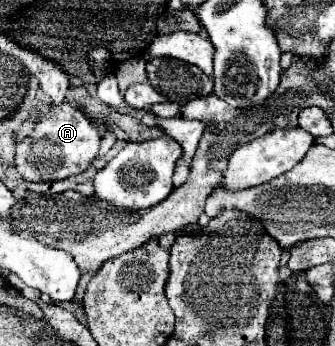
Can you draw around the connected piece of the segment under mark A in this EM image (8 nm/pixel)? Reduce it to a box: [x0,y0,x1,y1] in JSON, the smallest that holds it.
[16,104,100,182]

